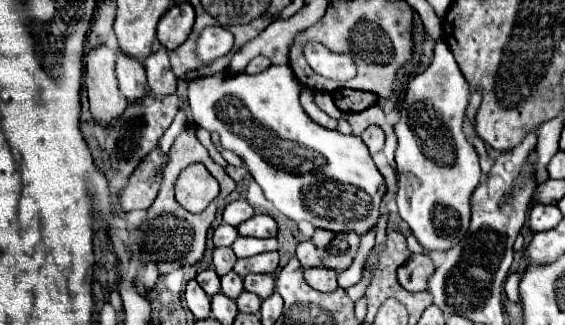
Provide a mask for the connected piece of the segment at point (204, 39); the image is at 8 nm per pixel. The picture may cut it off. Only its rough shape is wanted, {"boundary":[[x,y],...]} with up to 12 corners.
{"boundary":[[221,25],[201,31],[197,59],[211,63],[233,49]]}

